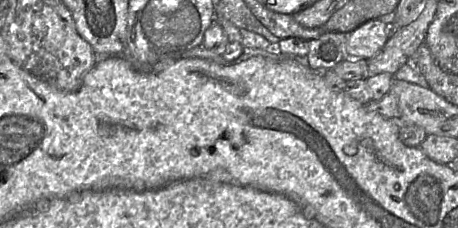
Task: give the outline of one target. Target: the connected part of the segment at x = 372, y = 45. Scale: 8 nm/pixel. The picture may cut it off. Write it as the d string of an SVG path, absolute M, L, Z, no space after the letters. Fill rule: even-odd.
M379 18L365 22L345 37L345 58L370 59L386 44L391 27Z

